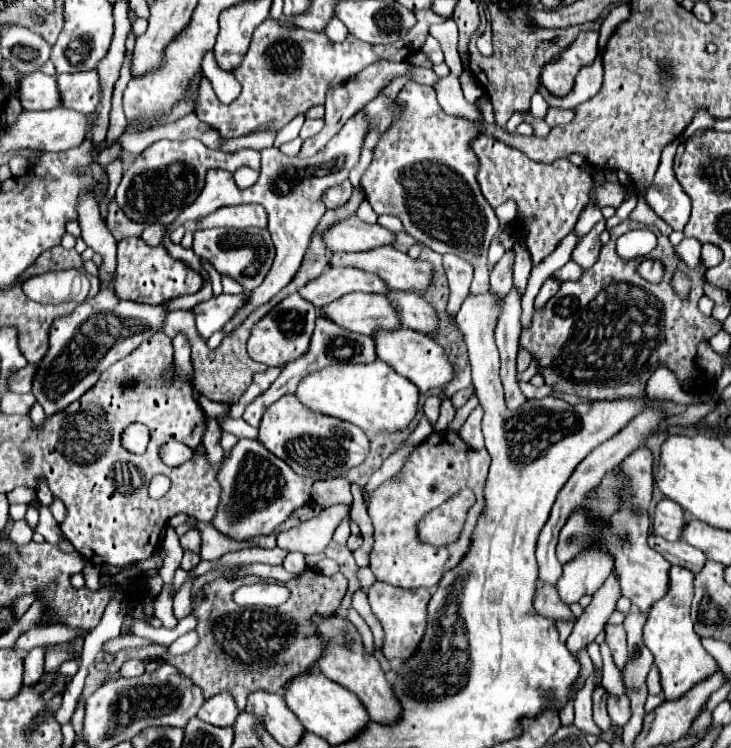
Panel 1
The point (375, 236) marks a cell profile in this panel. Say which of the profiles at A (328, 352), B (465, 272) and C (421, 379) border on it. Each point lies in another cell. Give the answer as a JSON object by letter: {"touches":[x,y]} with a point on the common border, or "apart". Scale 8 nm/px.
{"A":"apart","B":"apart","C":"apart"}

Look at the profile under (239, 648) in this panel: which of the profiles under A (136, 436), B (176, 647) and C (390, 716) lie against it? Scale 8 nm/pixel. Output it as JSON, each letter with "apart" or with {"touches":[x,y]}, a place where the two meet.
{"A":"apart","B":{"touches":[192,649]},"C":{"touches":[318,632]}}

